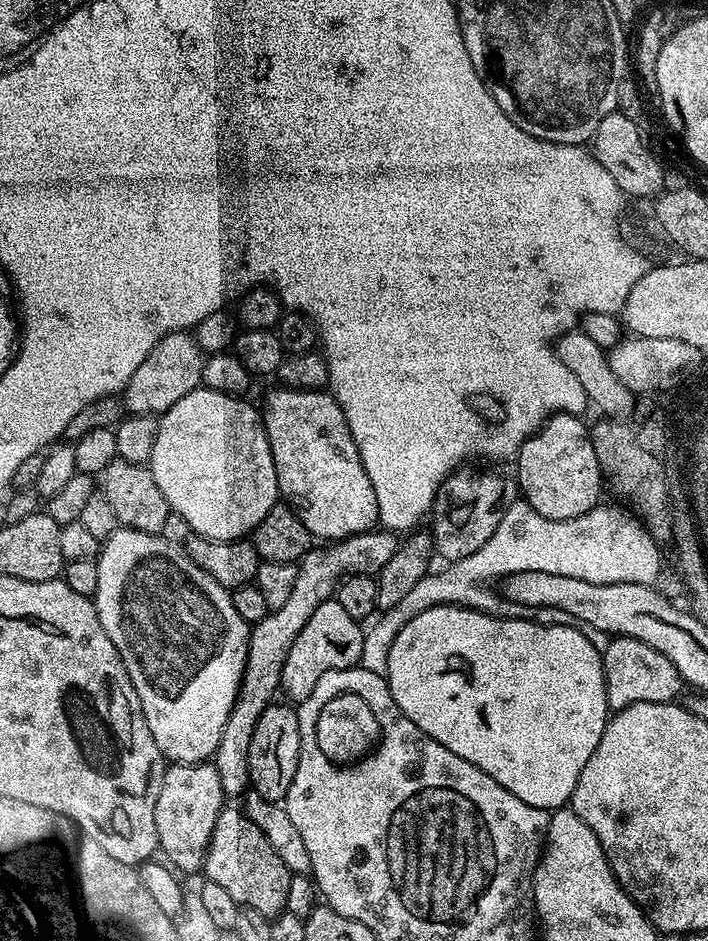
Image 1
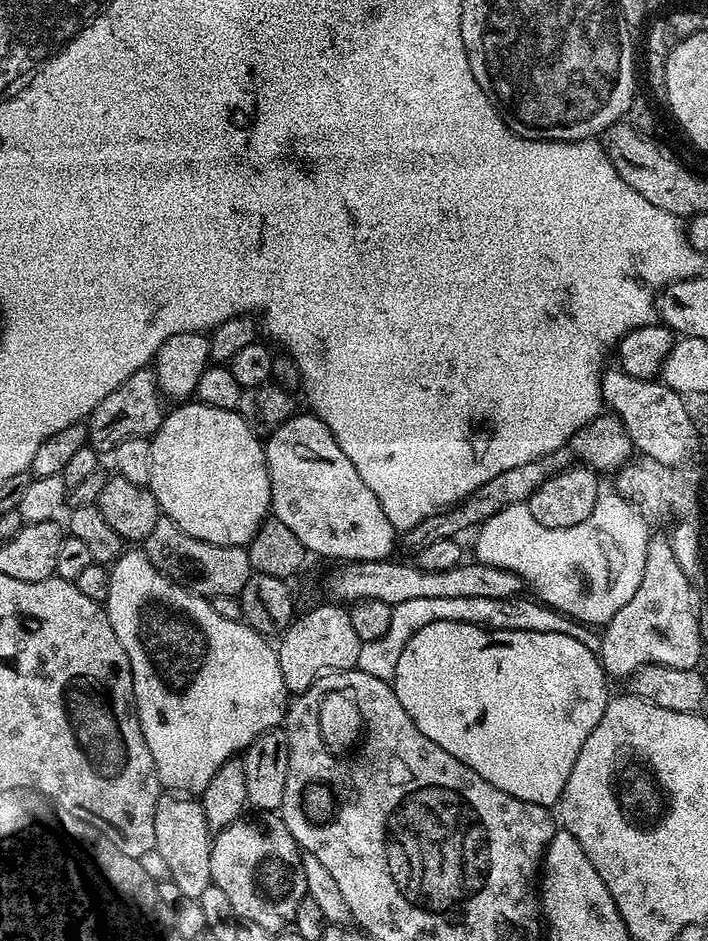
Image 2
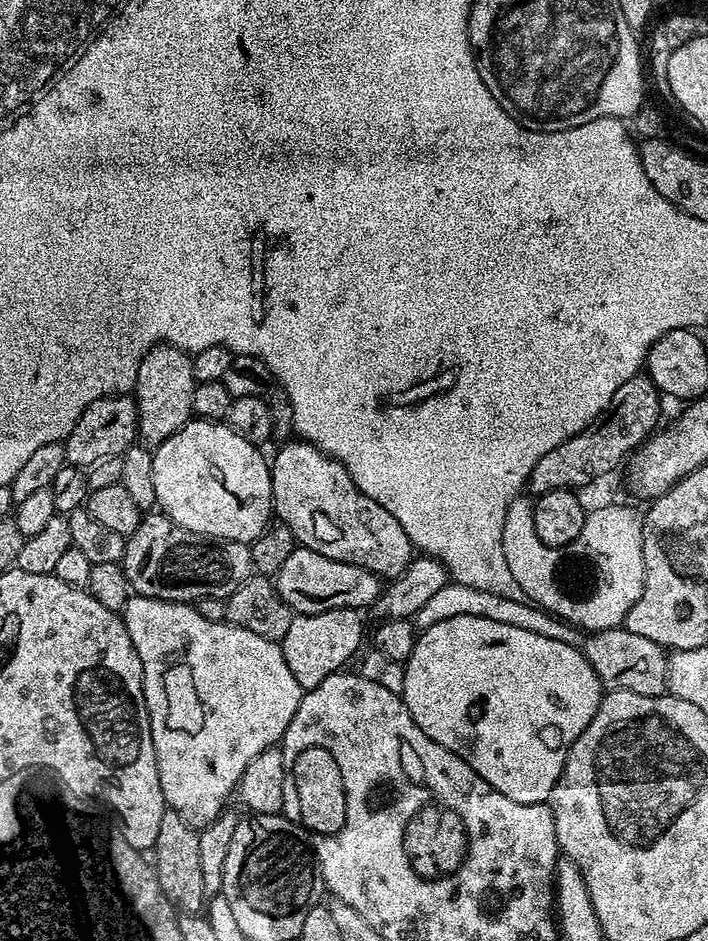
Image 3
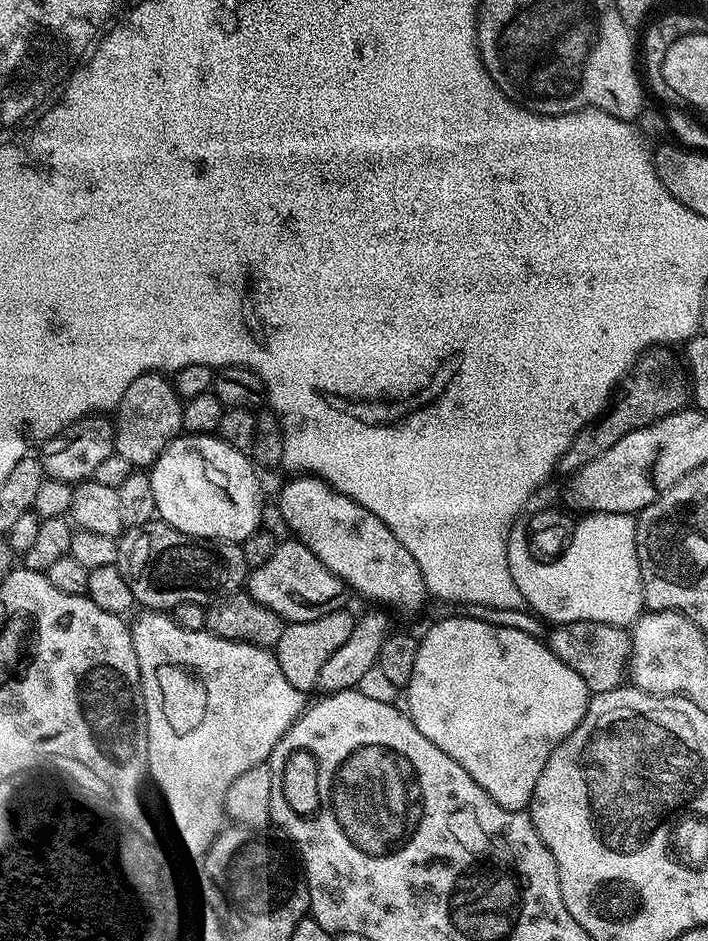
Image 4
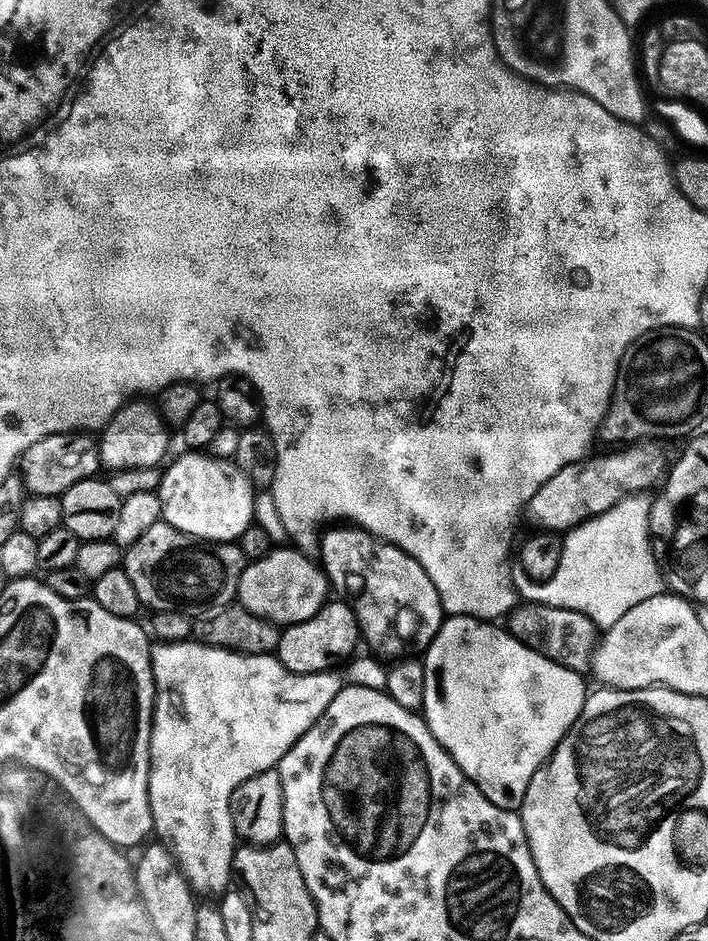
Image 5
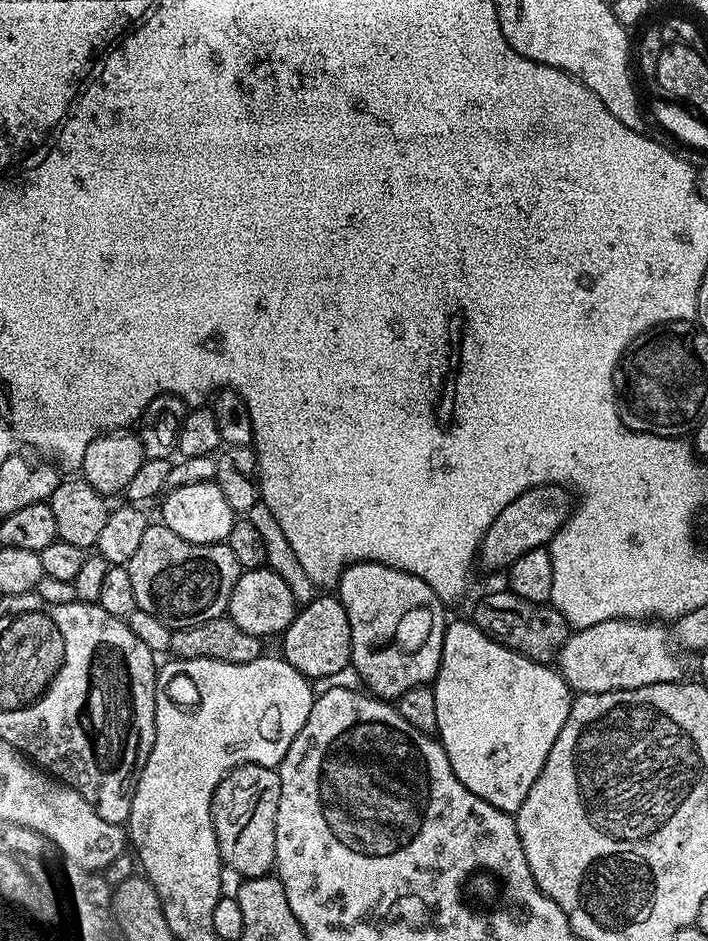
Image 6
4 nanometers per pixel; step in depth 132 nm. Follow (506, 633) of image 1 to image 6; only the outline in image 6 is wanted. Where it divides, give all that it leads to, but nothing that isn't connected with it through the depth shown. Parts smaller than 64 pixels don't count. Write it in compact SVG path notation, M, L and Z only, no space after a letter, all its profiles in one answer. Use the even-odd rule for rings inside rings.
M456 620L453 624L451 621L445 627L440 669L437 670L434 681L434 702L438 702L438 726L436 727L436 732L440 743L444 746L445 754L448 755L448 761L458 778L458 782L462 782L462 786L466 786L466 790L478 794L478 798L490 802L490 806L509 814L515 814L522 806L522 802L526 802L526 798L530 794L530 786L534 786L538 774L542 774L542 766L546 766L546 758L550 754L550 750L570 714L573 699L574 693L572 689L568 687L568 683L564 681L563 676L555 667L534 662L530 658L526 658L521 652L515 652L498 642L494 642L485 632L478 630L475 622L468 621L467 624L464 620Z

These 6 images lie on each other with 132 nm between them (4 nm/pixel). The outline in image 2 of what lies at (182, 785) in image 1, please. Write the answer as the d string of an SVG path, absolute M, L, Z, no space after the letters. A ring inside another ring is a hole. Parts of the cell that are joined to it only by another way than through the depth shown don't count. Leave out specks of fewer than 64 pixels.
M164 794L154 810L154 849L164 863L167 879L172 880L181 896L199 899L212 883L210 850L214 833L208 827L206 814L199 799L184 794Z

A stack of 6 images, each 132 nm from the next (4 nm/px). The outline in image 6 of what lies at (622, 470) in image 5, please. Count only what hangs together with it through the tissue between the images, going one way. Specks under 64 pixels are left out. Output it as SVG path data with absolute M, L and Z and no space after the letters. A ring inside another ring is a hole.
M540 484L537 488L528 488L490 526L480 543L478 564L492 572L503 573L522 554L535 548L551 545L558 530L568 521L574 511L574 496L560 484Z

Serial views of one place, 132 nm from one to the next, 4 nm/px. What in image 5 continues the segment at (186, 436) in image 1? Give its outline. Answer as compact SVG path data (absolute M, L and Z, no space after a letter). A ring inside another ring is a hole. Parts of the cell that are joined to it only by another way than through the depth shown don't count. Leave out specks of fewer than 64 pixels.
M184 454L160 477L160 515L170 526L188 536L209 542L239 541L242 530L253 523L253 487L236 469L235 463L208 454Z

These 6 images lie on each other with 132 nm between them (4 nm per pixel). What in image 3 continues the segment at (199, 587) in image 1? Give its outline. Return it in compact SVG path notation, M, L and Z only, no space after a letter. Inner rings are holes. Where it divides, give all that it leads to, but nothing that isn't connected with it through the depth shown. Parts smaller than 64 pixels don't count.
M133 595L123 610L124 625L130 634L130 642L134 642L134 650L138 650L138 658L142 662L142 678L144 679L144 701L148 707L150 718L150 730L154 742L154 754L158 766L158 778L162 786L165 805L173 808L175 815L185 825L196 830L203 830L220 817L225 811L228 795L237 791L242 770L246 770L257 754L264 748L279 745L284 738L284 731L290 726L294 714L300 705L305 689L298 686L294 674L290 674L290 666L286 666L286 658L282 658L282 650L279 643L266 638L258 638L258 634L250 634L250 630L242 630L237 624L230 624L224 620L210 622L198 614L195 606L188 602L177 602L174 600L155 600L149 596Z

